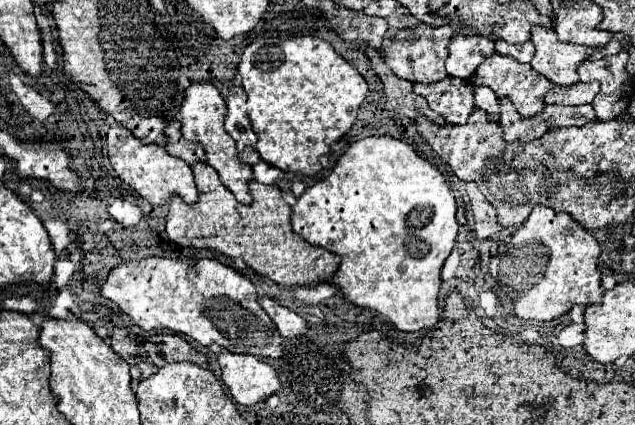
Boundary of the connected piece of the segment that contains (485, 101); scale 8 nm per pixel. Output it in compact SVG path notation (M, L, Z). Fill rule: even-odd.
M475 86L473 90L475 96L475 106L485 110L487 114L491 114L493 120L497 120L497 112L499 112L499 104L497 104L497 96L489 86Z

